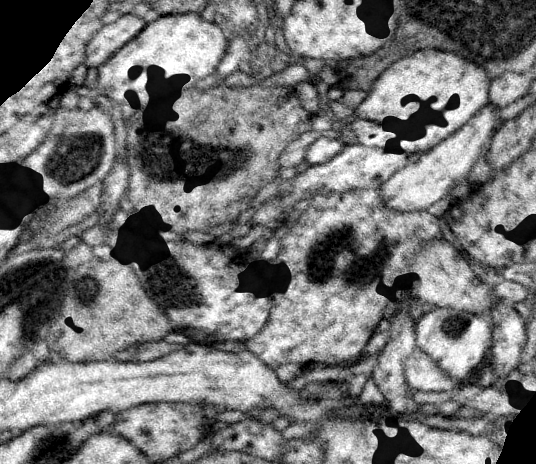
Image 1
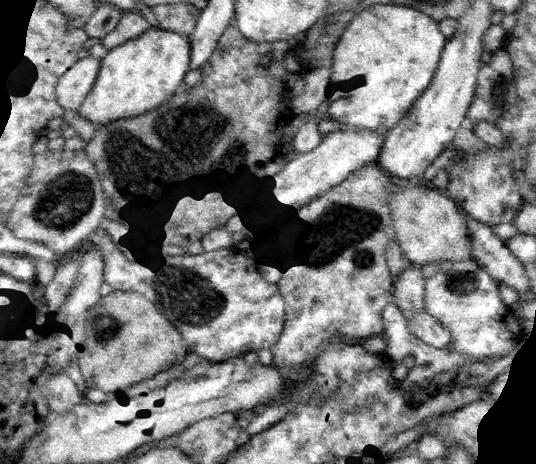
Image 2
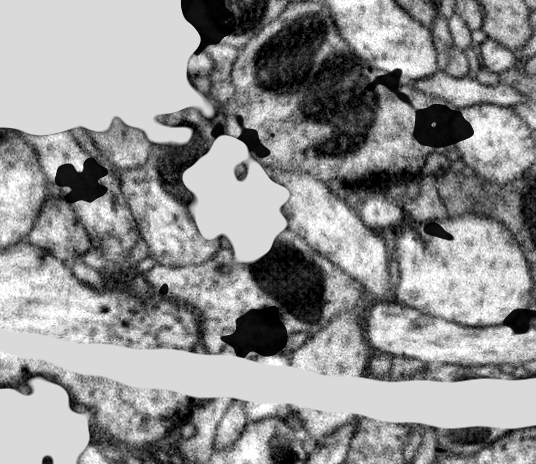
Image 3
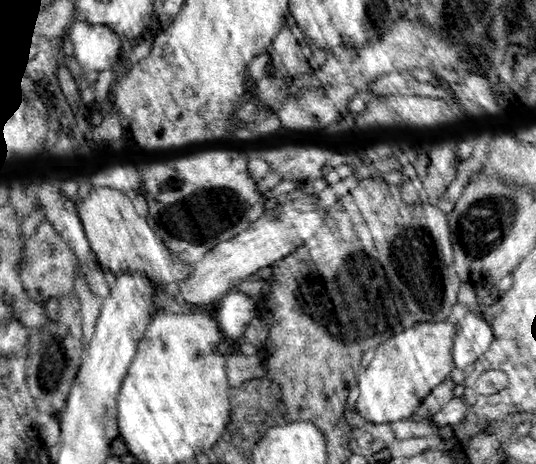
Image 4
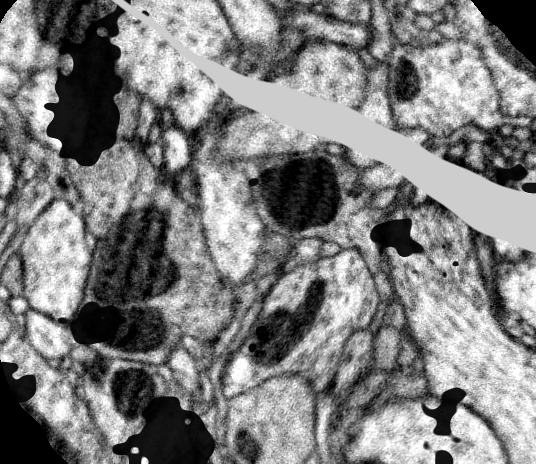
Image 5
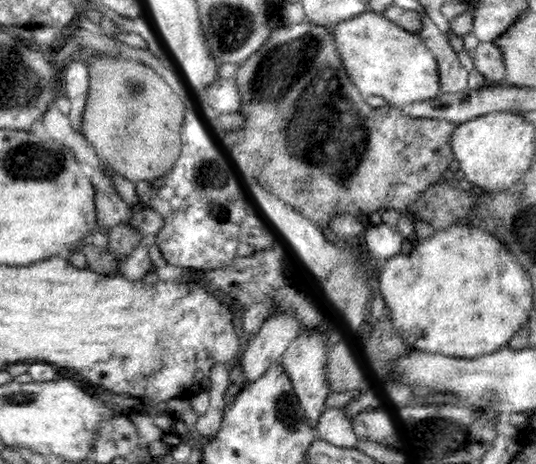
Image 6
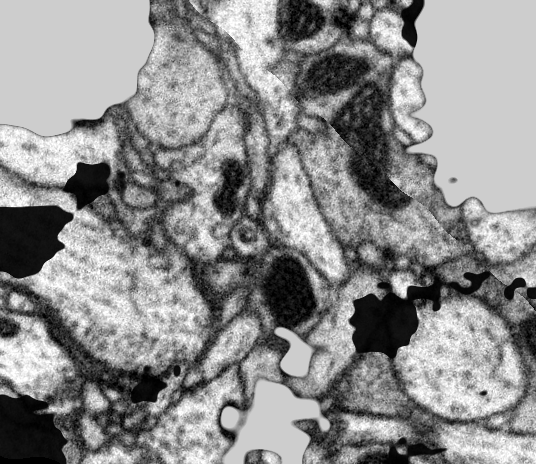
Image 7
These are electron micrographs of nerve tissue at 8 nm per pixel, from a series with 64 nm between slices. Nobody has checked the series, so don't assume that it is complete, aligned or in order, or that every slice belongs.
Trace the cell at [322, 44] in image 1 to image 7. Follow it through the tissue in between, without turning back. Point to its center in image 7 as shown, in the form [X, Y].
[505, 225]

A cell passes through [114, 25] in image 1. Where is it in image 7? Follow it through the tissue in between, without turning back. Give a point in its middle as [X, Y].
[396, 35]

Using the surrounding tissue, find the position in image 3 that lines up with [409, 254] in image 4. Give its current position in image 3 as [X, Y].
[284, 65]

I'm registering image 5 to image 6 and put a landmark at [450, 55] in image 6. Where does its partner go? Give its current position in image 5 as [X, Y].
[20, 215]

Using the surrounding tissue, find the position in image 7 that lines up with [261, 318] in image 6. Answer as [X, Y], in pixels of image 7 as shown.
[225, 325]

